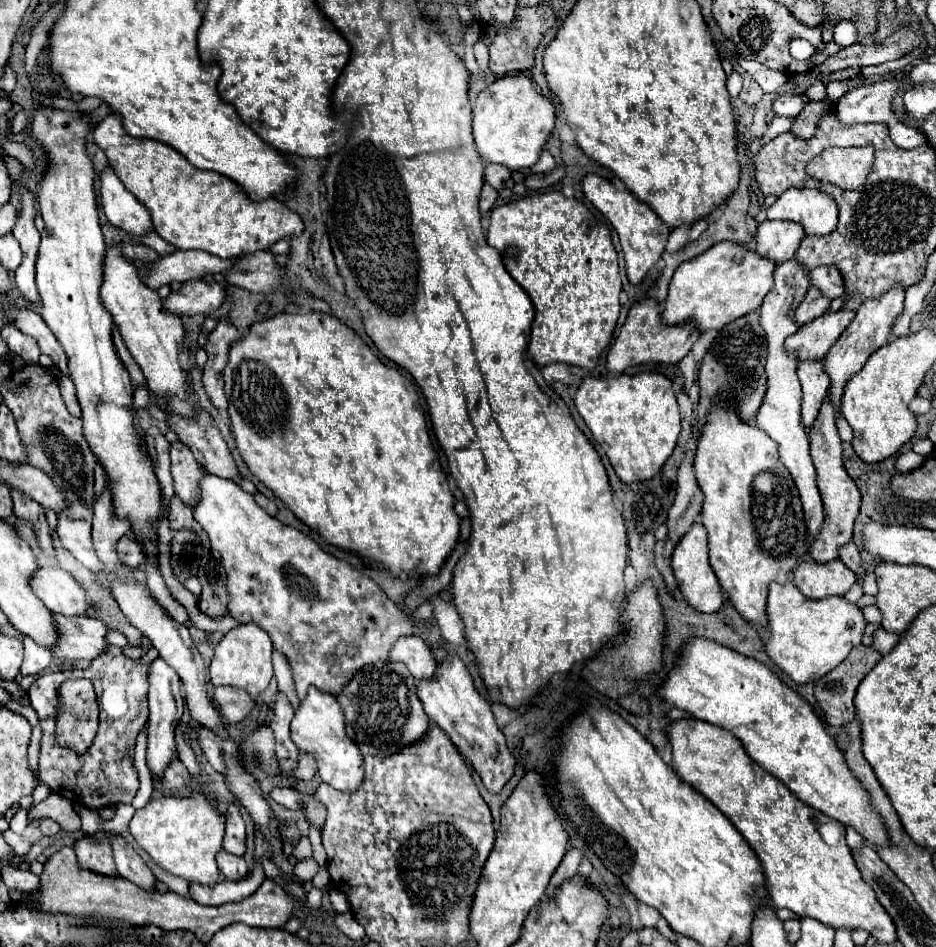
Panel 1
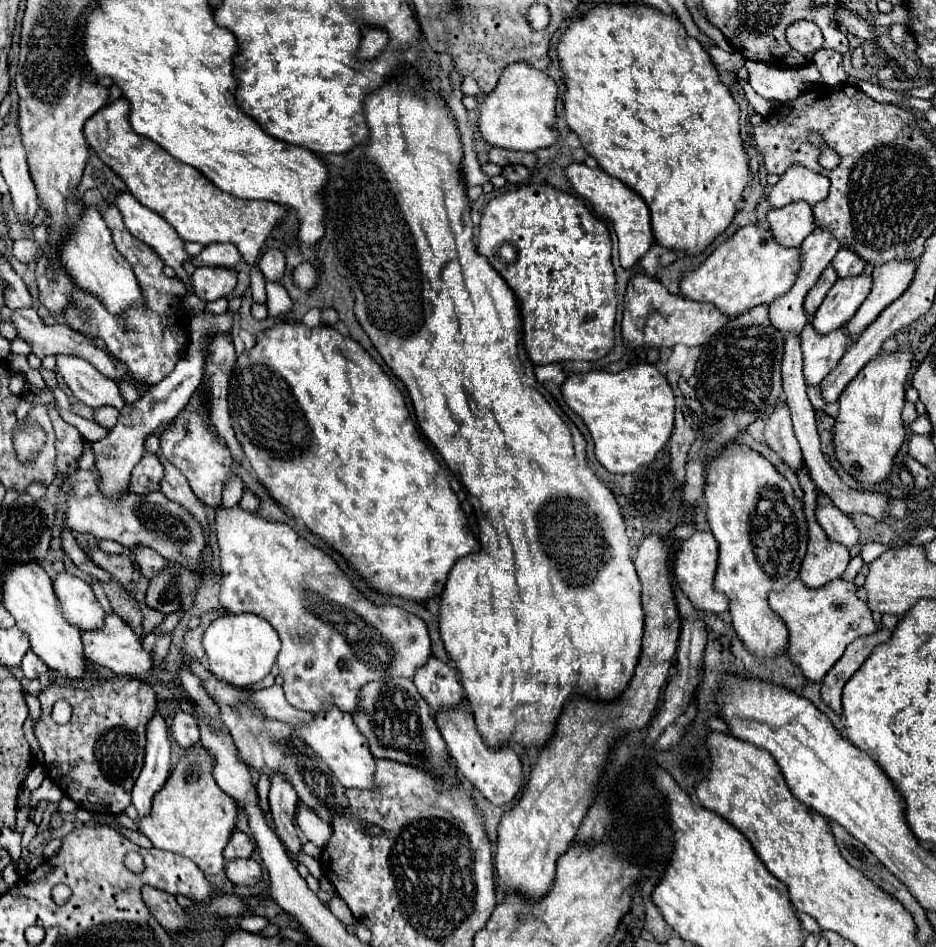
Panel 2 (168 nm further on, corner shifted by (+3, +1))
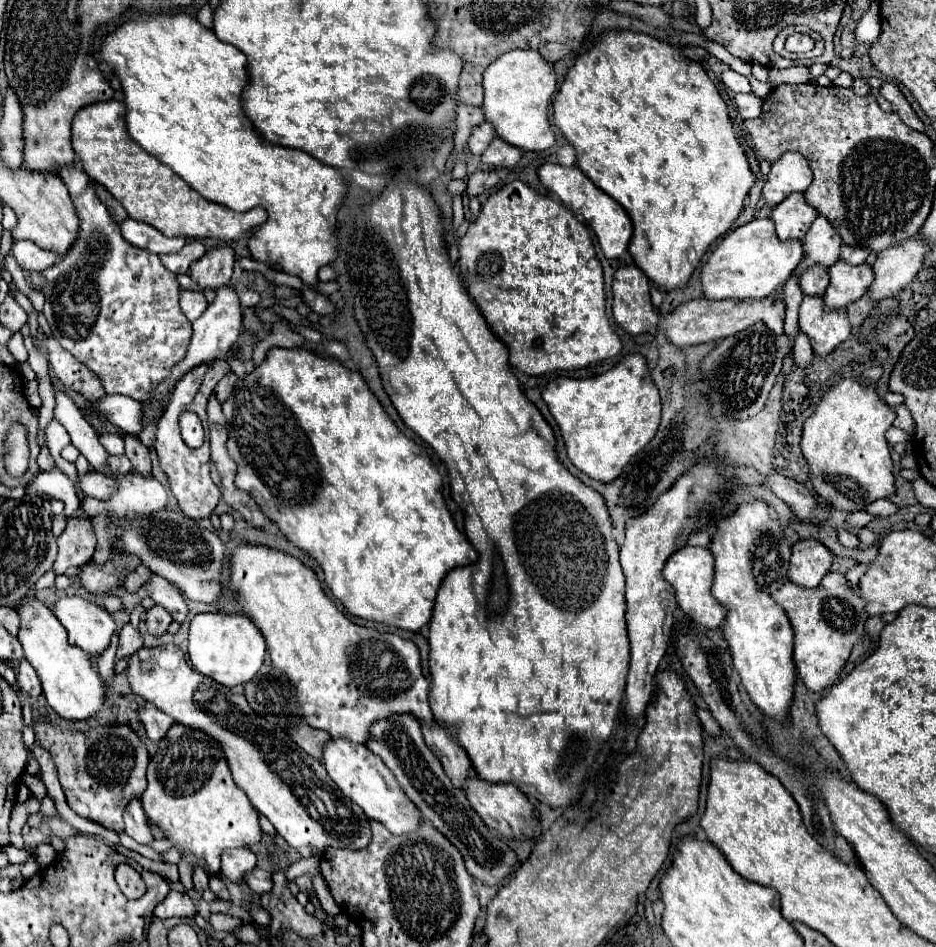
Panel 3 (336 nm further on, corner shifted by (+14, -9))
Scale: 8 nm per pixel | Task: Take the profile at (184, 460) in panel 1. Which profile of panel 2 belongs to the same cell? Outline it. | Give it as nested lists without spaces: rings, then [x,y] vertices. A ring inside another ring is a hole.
[[[201,389],[195,391],[185,409],[167,425],[167,429],[159,435],[159,441],[161,441],[161,453],[187,477],[197,499],[205,507],[217,509],[221,505],[223,485],[231,475],[233,459],[229,455],[227,445],[223,443],[223,439],[219,437],[217,429],[209,419],[209,407],[205,403],[205,395],[201,395]]]

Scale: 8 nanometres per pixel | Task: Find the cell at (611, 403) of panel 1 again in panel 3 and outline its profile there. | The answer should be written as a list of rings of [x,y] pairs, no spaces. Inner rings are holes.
[[[628,355],[616,367],[596,377],[556,377],[544,387],[542,399],[560,425],[570,461],[602,483],[620,477],[630,459],[652,441],[660,425],[660,395],[640,355]]]

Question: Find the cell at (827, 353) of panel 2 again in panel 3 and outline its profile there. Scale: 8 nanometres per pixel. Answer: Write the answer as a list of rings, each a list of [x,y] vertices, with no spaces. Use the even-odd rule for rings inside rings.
[[[804,297],[798,323],[800,331],[810,337],[812,349],[818,357],[828,357],[850,337],[852,331],[846,311],[826,313],[826,309],[822,309],[822,297]]]

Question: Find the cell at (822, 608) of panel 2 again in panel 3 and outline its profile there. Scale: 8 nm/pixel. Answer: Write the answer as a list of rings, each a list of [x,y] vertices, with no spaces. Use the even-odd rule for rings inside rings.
[[[828,573],[826,579],[814,589],[786,583],[786,585],[782,585],[782,589],[778,589],[778,593],[774,593],[774,601],[784,609],[786,617],[792,625],[792,631],[794,631],[794,665],[796,665],[798,677],[804,681],[806,689],[824,691],[828,685],[832,685],[840,679],[842,667],[844,667],[846,659],[850,657],[852,647],[856,643],[860,643],[864,637],[864,623],[866,623],[864,605],[866,605],[866,601],[862,601],[856,587],[852,589],[848,585],[848,581],[842,573]]]

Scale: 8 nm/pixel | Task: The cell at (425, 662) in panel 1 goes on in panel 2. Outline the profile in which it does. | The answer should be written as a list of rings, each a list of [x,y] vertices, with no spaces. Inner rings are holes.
[[[435,657],[417,669],[413,683],[419,695],[431,707],[433,715],[437,715],[441,707],[457,707],[465,703],[465,693],[457,679],[457,673]]]

